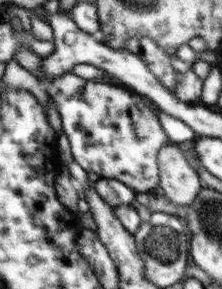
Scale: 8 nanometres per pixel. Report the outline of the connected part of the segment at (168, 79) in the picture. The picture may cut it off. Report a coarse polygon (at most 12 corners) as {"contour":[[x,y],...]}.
{"contour":[[133,36],[125,49],[142,59],[169,90],[177,72],[166,54],[149,37]]}

